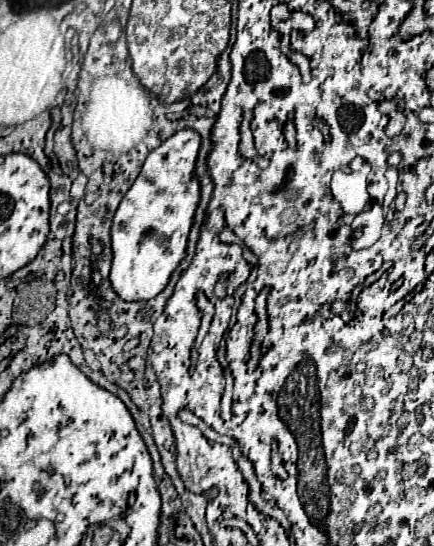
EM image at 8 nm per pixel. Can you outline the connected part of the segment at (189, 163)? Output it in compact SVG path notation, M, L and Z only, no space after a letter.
M182 129L174 133L170 139L166 139L158 149L154 149L148 155L138 179L132 183L128 193L122 197L114 213L112 229L110 229L112 255L114 255L112 269L110 269L110 283L122 301L154 299L168 285L172 271L178 267L178 263L186 255L188 233L192 227L194 211L200 201L200 185L196 183L196 177L194 177L198 147L200 147L200 135L192 129Z

